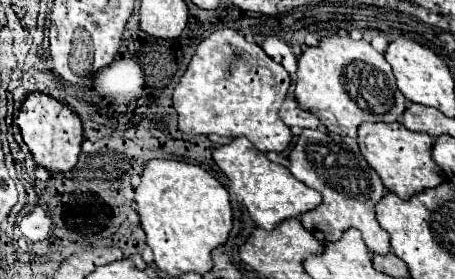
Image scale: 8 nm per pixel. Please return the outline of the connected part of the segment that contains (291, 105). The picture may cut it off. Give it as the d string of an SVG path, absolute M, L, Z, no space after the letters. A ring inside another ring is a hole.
M287 97L283 101L283 105L281 105L281 119L283 119L285 125L289 125L289 127L297 125L301 129L303 127L317 129L317 125L319 125L319 119L315 115L309 115L309 111L301 109L293 97Z

